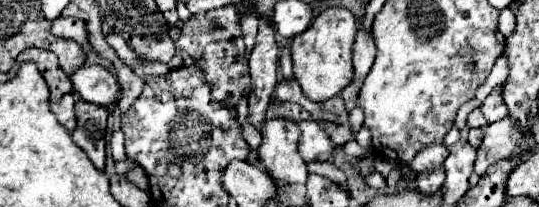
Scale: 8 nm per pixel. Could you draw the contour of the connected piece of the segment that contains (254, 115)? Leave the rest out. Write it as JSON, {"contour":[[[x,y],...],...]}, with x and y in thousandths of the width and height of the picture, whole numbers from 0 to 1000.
{"contour":[[[481,92],[481,169],[462,285],[469,449],[462,459],[462,594],[481,633],[492,604],[492,536],[506,478],[506,440],[514,411],[518,227],[506,188],[506,159],[506,130],[499,130],[492,92]]]}

